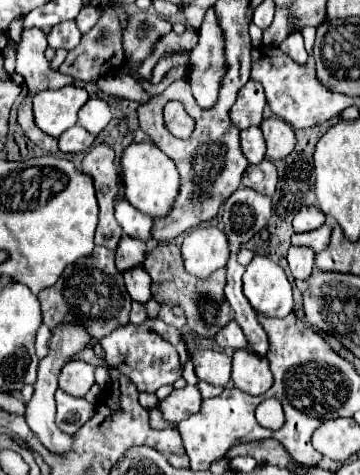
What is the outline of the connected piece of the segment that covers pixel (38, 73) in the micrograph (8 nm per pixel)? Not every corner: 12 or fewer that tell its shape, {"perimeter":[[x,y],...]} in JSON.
{"perimeter":[[25,29],[17,51],[17,73],[27,97],[61,89],[71,77],[49,65],[41,29]]}

